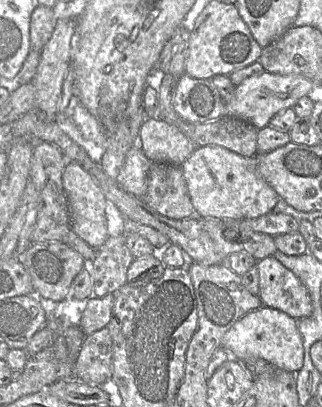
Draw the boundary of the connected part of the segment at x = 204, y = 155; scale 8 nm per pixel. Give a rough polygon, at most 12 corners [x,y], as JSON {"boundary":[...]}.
{"boundary":[[201,146],[182,171],[195,215],[257,218],[280,200],[255,156]]}

